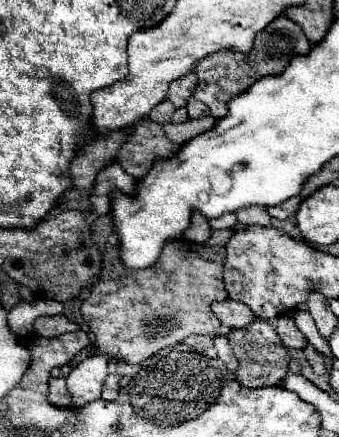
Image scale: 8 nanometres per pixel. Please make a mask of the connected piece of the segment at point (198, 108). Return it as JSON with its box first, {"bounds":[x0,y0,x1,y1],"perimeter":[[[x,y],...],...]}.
{"bounds":[187,98,209,118],"perimeter":[[[191,98],[191,100],[187,102],[187,110],[189,110],[189,118],[203,118],[203,116],[209,116],[209,108],[207,108],[203,102],[195,100],[195,98]]]}

